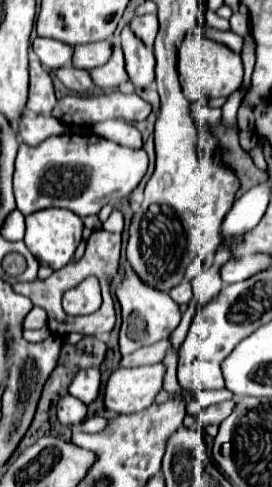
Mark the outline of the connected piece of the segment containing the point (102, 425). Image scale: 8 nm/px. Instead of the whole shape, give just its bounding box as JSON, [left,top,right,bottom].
[79,417,107,433]

